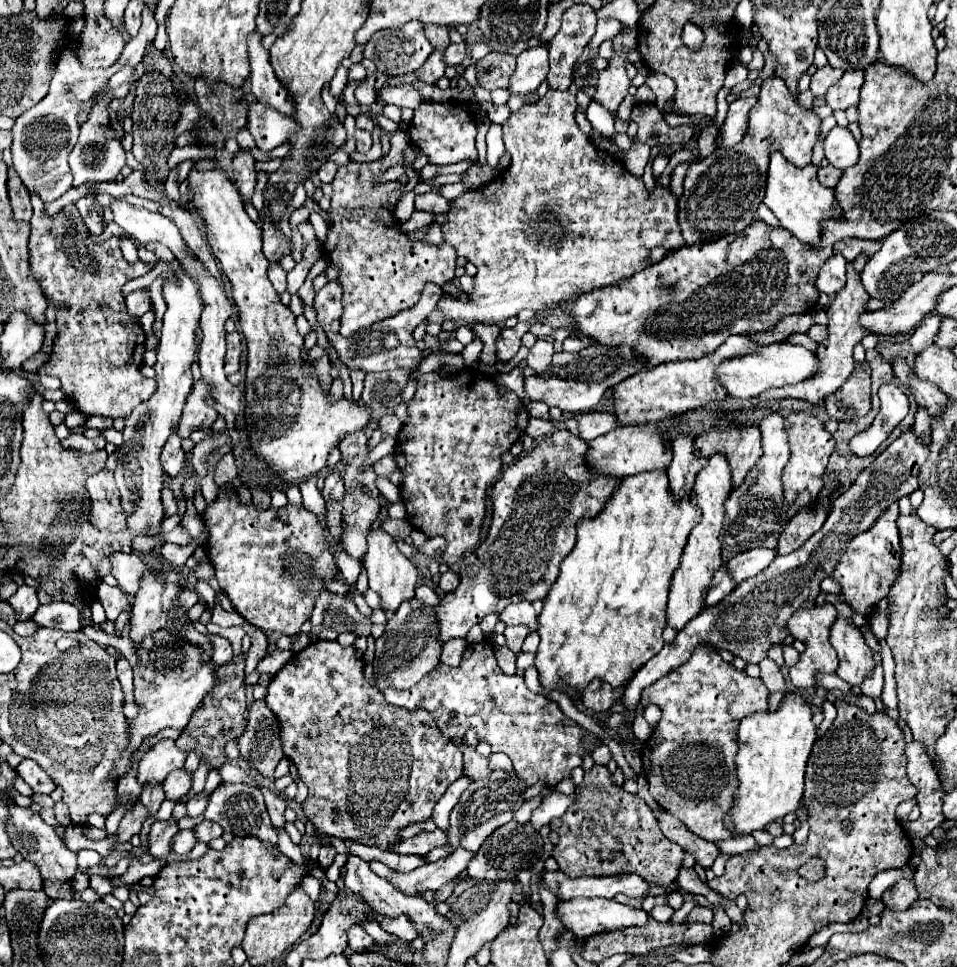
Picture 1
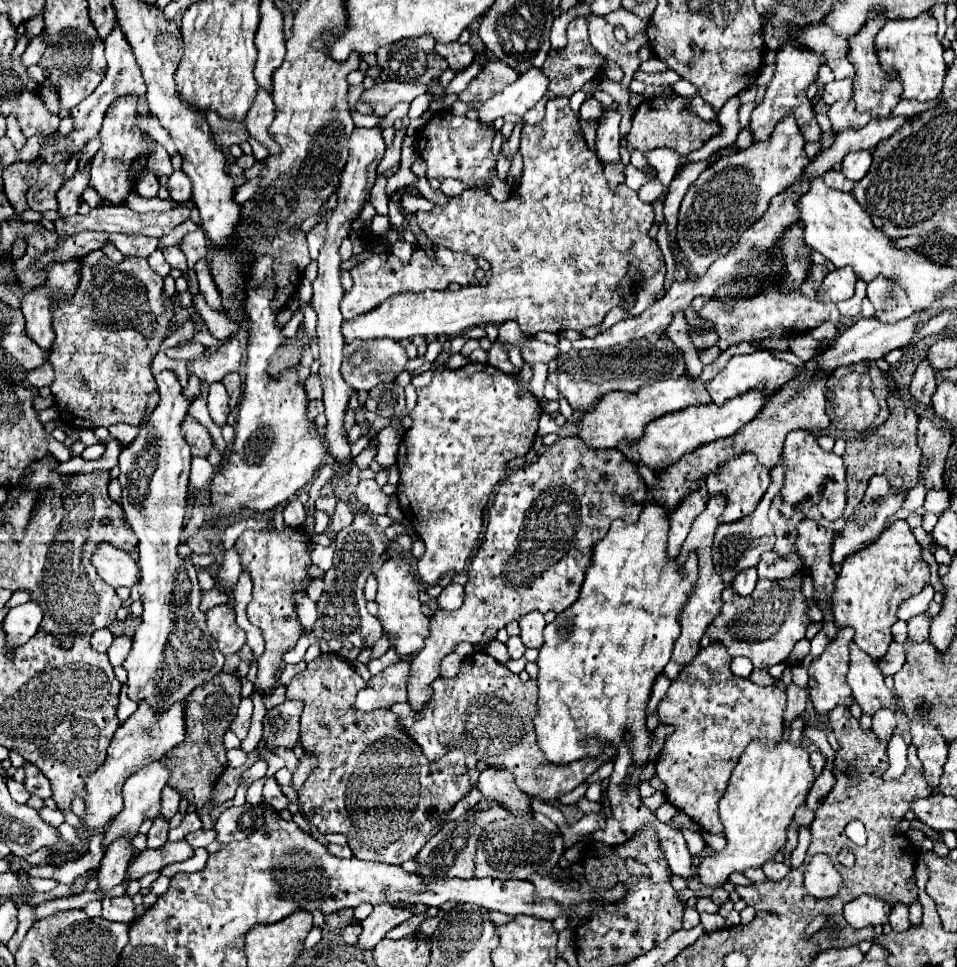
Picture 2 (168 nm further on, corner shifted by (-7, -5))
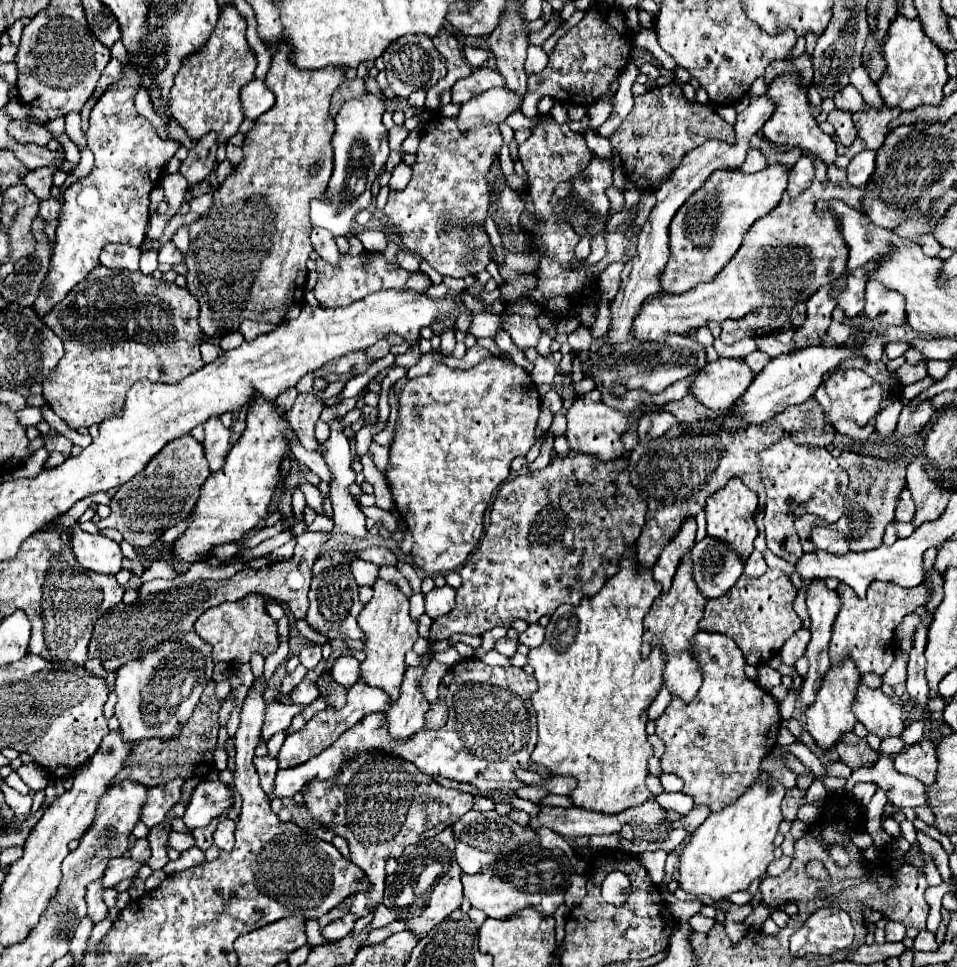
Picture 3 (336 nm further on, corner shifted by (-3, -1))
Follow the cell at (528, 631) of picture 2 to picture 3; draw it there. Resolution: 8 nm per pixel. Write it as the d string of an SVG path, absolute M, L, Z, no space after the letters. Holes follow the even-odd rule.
M538 623L528 625L528 629L524 633L520 633L520 637L518 637L518 641L528 647L538 647L542 643L542 639L544 639L544 627L540 627Z

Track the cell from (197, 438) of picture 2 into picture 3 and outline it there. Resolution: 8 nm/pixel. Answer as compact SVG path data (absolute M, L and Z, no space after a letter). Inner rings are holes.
M190 433L178 437L176 441L164 445L164 449L146 465L144 471L140 471L116 491L114 501L110 503L110 517L98 521L96 525L100 529L118 529L124 539L136 549L150 547L168 527L176 525L180 519L192 513L200 487L204 485L208 475L210 469L206 465L202 443L196 441Z

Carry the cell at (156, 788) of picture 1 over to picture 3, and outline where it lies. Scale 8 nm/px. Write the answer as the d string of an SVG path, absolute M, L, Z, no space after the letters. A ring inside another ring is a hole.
M144 837L144 839L136 839L132 851L130 851L130 857L132 859L138 859L138 861L146 861L150 857L150 841Z

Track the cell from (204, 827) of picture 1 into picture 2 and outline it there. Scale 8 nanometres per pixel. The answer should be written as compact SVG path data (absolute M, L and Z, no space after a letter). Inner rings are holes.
M196 831L196 833L188 833L188 837L184 837L188 841L188 845L192 849L198 849L198 847L208 847L212 841L214 841L214 831Z

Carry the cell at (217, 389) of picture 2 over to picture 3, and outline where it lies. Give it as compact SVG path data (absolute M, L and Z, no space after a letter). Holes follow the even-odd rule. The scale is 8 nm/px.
M210 417L204 423L206 439L204 439L204 453L208 459L210 471L216 471L224 465L224 457L230 449L230 431L222 425L220 417Z

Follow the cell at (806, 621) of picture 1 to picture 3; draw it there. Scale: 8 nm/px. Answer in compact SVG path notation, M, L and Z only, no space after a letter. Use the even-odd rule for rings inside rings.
M846 657L840 665L832 665L828 673L822 677L816 701L806 709L806 729L822 749L830 749L832 745L836 745L842 733L854 729L856 717L852 713L852 701L854 701L858 679L860 673L856 665L852 665L850 657Z

